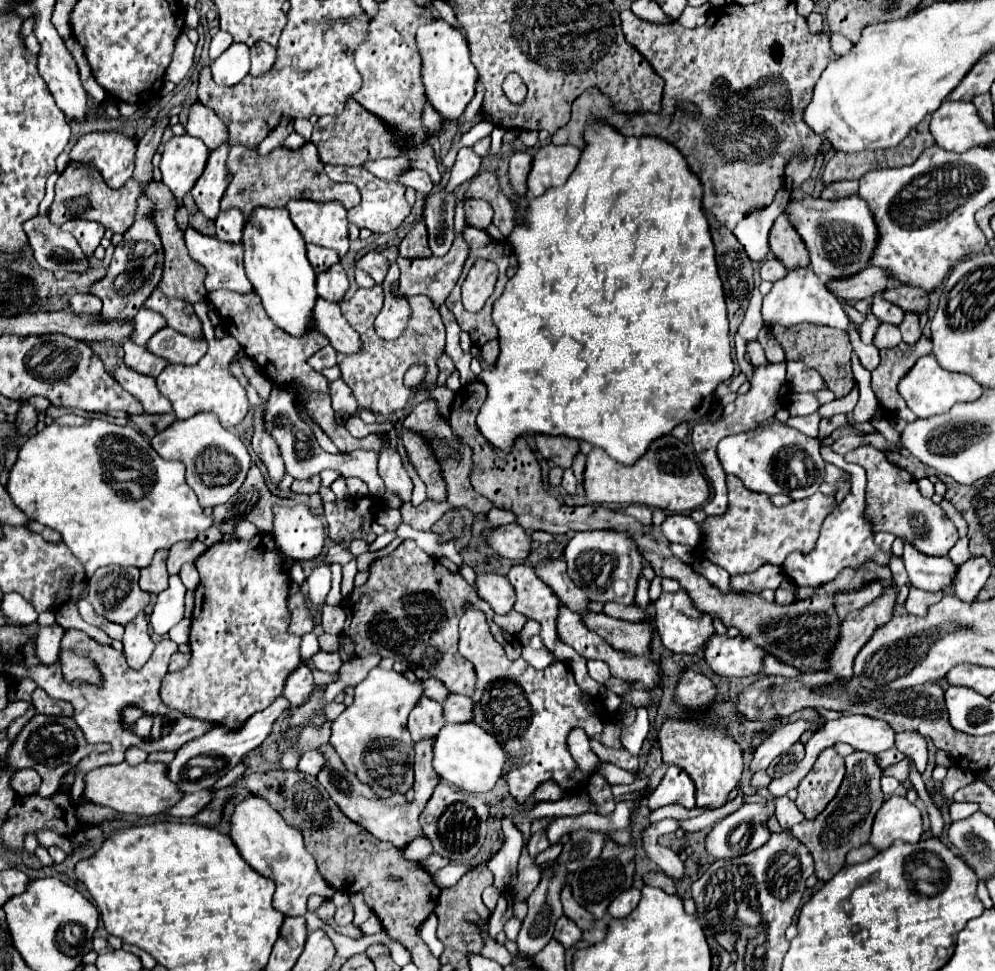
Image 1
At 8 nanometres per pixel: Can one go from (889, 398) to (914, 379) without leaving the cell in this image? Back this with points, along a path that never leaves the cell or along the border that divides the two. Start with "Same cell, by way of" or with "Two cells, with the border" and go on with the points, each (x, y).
Two cells, with the border (917, 418), (908, 409), (904, 398), (898, 393), (897, 386), (900, 379), (908, 373), (920, 357), (932, 354)

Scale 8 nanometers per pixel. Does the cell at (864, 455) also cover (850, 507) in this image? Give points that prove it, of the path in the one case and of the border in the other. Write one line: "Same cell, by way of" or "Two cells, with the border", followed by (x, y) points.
Two cells, with the border (844, 456), (846, 461), (860, 465), (860, 467), (866, 470), (867, 518), (870, 519), (872, 531), (875, 534)

